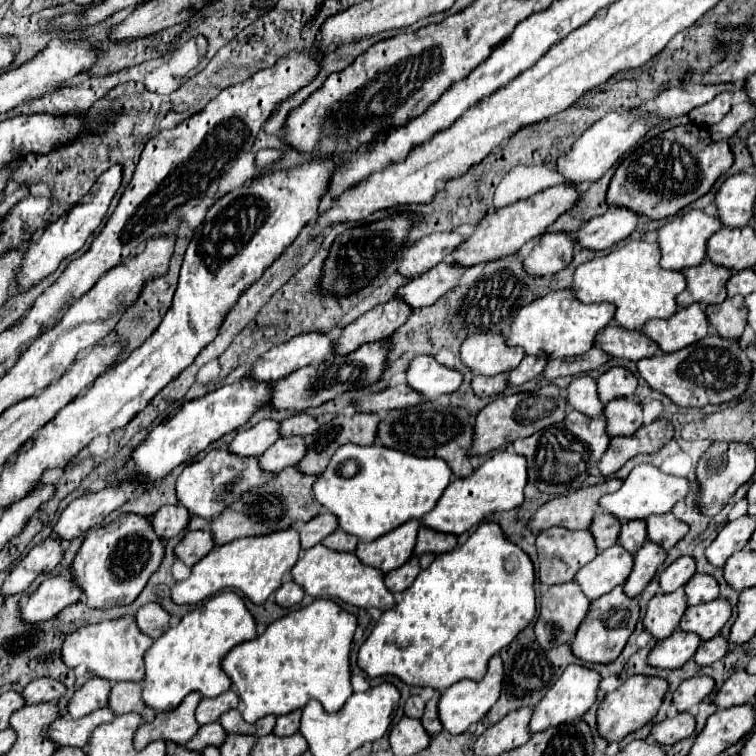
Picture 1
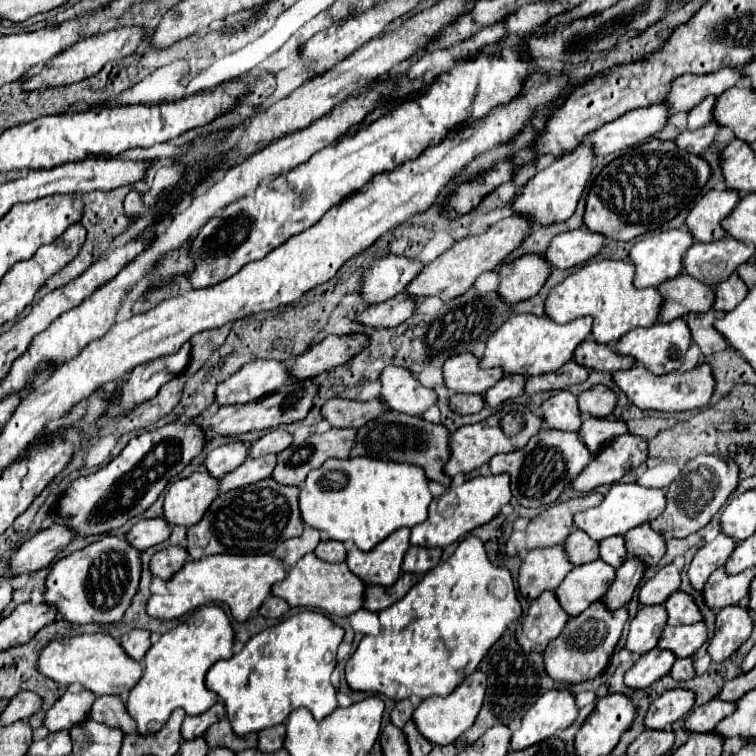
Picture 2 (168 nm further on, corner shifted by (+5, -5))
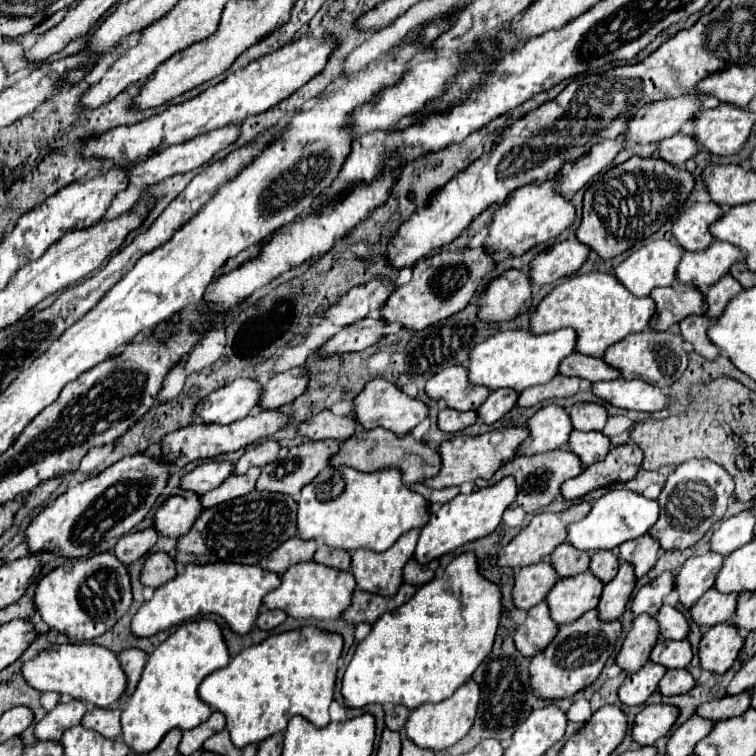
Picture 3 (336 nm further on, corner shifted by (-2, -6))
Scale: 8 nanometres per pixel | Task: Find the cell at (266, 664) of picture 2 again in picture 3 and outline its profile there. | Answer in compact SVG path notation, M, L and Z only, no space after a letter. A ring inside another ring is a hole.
M305 626L303 630L289 630L281 634L273 634L263 642L245 648L237 654L223 670L215 670L209 674L203 684L199 686L201 698L211 704L213 710L219 710L227 718L227 730L231 734L231 742L237 748L247 744L259 744L261 740L283 732L287 722L301 714L315 726L323 728L329 722L329 704L333 702L333 688L335 688L335 674L337 674L337 660L343 650L343 638L337 632L327 632L315 626ZM323 654L323 662L315 662L315 656Z

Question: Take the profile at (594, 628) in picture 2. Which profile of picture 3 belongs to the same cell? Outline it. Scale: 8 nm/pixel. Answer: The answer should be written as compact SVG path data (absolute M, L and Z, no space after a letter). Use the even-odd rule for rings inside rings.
M597 610L585 612L579 620L575 620L575 624L561 626L555 640L531 660L531 668L529 668L531 688L535 688L537 696L549 700L571 698L573 694L587 688L599 678L605 662L615 650L615 642L619 634L621 634L621 622L619 620L603 622Z

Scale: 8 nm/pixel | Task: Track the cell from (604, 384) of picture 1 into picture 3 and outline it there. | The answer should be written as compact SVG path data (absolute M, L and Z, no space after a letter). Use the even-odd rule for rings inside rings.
M579 402L571 408L571 422L575 430L603 430L607 424L607 410L603 404Z

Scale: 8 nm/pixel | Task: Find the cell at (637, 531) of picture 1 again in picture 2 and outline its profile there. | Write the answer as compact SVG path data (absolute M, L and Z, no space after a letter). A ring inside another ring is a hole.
M612 537L612 539L604 539L604 543L600 545L600 557L604 563L612 565L614 569L618 569L624 559L626 559L626 547L624 547L624 537Z

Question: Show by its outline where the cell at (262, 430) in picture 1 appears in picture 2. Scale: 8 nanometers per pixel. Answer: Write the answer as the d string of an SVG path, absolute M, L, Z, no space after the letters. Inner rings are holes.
M228 443L228 445L222 445L214 451L210 451L206 455L206 459L202 461L202 465L206 467L206 471L220 479L224 477L226 473L234 471L238 465L242 465L248 457L248 449L242 445L242 443Z

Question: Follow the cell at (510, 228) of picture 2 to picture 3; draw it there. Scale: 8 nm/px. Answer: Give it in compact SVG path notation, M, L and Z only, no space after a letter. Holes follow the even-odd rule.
M457 248L457 250L441 250L425 260L419 260L413 270L413 278L407 284L399 286L393 296L389 296L381 314L387 322L401 322L413 330L423 330L429 324L445 320L447 316L463 310L481 280L495 268L493 254L485 248Z

